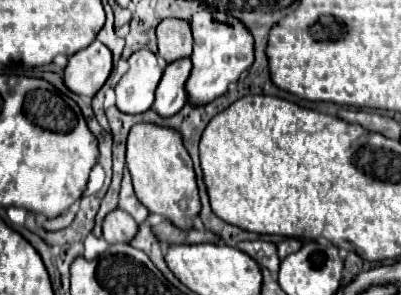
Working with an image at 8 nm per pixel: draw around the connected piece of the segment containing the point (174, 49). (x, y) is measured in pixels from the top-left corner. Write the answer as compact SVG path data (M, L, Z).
M166 19L156 29L158 39L158 55L166 63L174 63L182 57L190 57L192 53L192 37L190 25L180 19Z

